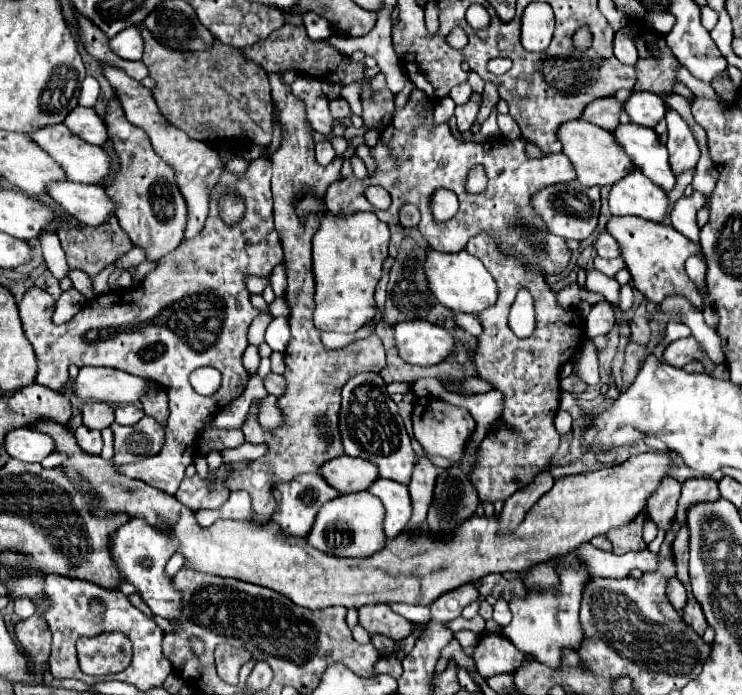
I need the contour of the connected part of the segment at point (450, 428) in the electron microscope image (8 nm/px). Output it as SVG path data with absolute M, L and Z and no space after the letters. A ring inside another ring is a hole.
M419 397L415 401L413 433L415 433L415 439L421 443L421 447L425 449L425 453L431 457L439 455L439 457L449 459L451 463L457 463L463 457L463 447L465 447L469 435L473 433L473 429L475 429L475 421L469 415L469 411L463 407L449 405L447 401L435 399L435 397L431 397L431 399Z

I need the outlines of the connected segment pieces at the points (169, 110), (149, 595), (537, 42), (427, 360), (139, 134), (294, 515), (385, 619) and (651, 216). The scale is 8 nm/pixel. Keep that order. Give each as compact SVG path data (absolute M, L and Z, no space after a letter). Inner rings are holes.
M143 29L143 39L143 63L149 69L149 77L157 81L153 89L155 101L175 127L185 131L191 139L205 143L211 143L217 137L231 139L239 133L251 137L259 147L271 143L271 85L267 73L259 65L245 61L239 49L219 41L211 51L203 51L203 55L179 55L179 51L165 51L163 45L155 43L147 29Z
M129 519L119 527L119 531L111 535L109 551L123 579L137 589L141 599L155 615L161 615L165 619L175 619L175 615L179 615L181 593L173 587L171 577L165 575L165 563L175 553L175 547L171 547L171 539L167 539L167 535L159 535L159 531L147 527L147 523L143 523L141 519ZM143 561L151 561L151 565L141 565Z
M532 2L521 18L521 43L527 51L545 51L553 38L555 17L551 6Z
M403 321L393 327L399 357L411 365L435 365L453 351L453 337L429 321Z
M117 95L107 103L105 125L119 159L119 171L115 179L105 185L105 193L111 203L115 203L115 215L121 229L127 231L135 245L147 249L147 259L157 261L181 243L187 225L187 203L179 191L175 169L153 151L151 143L147 143L147 133L127 121Z
M303 473L295 477L293 483L281 483L275 485L275 489L277 509L271 521L279 523L285 535L295 537L305 537L325 499L339 495L319 473Z
M365 605L358 611L358 623L369 635L385 635L395 641L405 639L413 623L393 613L387 605Z
M633 167L631 173L627 173L623 179L611 185L609 207L611 207L611 215L635 215L659 223L667 213L667 195L659 185L655 185L649 177L645 177L641 169Z

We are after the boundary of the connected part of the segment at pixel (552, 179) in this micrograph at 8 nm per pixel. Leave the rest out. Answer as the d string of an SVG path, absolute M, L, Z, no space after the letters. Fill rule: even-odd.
M413 89L405 107L393 111L393 121L381 131L379 143L371 147L371 157L375 159L375 173L369 173L361 181L355 175L349 175L329 185L325 195L325 207L329 213L333 213L335 217L345 217L357 211L373 211L383 223L395 225L399 223L400 208L405 203L413 203L421 209L419 231L435 251L457 253L477 231L491 231L491 235L497 237L503 249L523 259L523 263L527 263L529 267L539 267L541 271L545 271L545 275L559 273L567 267L571 251L567 249L565 239L545 231L543 221L535 217L531 207L531 195L541 187L575 179L575 169L563 153L545 155L541 159L527 157L527 141L523 137L515 141L499 137L497 141L485 143L459 141L453 137L449 123L437 125L433 121L431 99L421 89ZM419 105L423 105L423 111L417 109ZM475 163L485 165L489 177L487 189L479 195L465 191L467 171ZM369 185L381 185L389 191L393 203L387 211L375 209L365 199L363 193ZM437 187L455 191L461 201L459 213L447 223L435 223L429 209L429 197Z

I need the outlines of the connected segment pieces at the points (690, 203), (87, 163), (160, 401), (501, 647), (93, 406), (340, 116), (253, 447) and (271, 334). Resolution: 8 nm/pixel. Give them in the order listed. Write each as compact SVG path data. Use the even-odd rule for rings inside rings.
M695 191L691 197L681 197L671 213L671 225L693 243L699 243L699 227L695 223L695 213L703 207L703 203L705 197Z
M63 123L59 125L47 125L47 127L39 127L31 133L27 133L31 137L31 141L35 141L43 151L47 151L65 171L69 181L75 183L99 183L107 177L109 173L109 157L105 155L105 151L97 145L91 145L83 139L79 139L77 135L73 135Z
M153 391L151 395L145 395L141 399L141 405L143 405L143 411L147 415L151 415L157 423L161 423L161 425L167 423L169 407L167 407L167 395L165 395L165 391Z
M481 633L473 659L483 677L493 677L495 673L511 673L519 669L523 653L501 633Z
M101 401L83 403L81 413L83 413L83 425L89 429L105 429L115 421L113 407Z
M337 97L337 99L331 99L329 101L329 109L331 109L331 115L337 122L350 121L351 109L349 109L349 103L343 99L343 97Z
M243 443L235 449L225 449L223 457L225 461L235 461L235 459L259 459L261 455L267 453L267 445L257 445L257 443Z
M275 317L271 321L271 325L267 327L265 343L273 351L285 351L287 341L289 341L289 323L287 323L287 317Z

